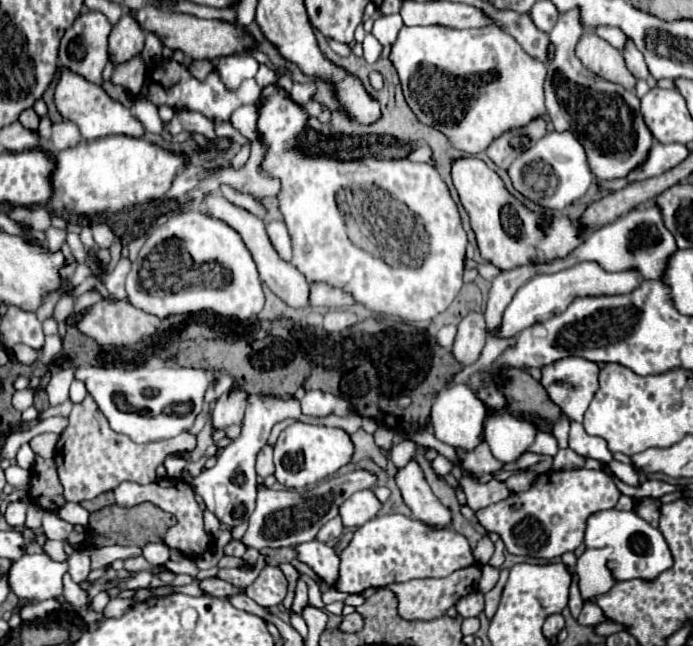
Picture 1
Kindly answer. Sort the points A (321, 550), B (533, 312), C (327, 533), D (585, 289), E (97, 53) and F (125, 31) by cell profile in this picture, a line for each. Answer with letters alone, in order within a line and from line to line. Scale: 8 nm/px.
A
B D
C
E
F

